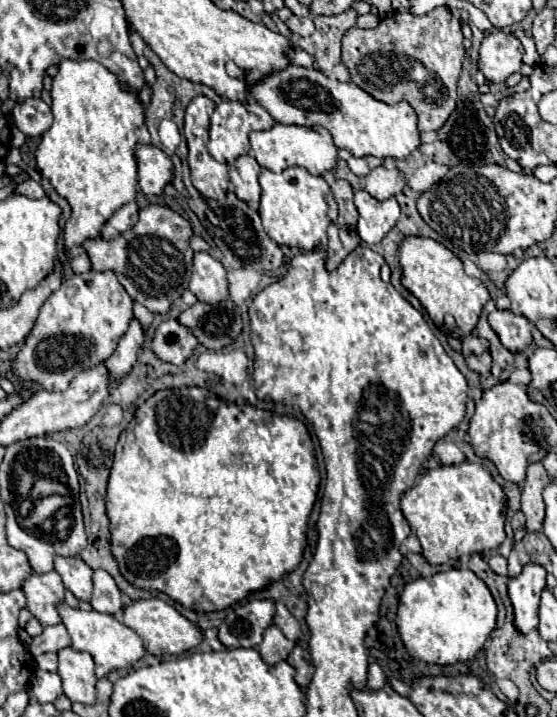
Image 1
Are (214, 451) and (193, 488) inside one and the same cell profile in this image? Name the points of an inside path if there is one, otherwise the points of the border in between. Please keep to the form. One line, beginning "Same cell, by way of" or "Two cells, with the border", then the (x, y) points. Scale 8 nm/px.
Same cell, by way of (200, 471)

